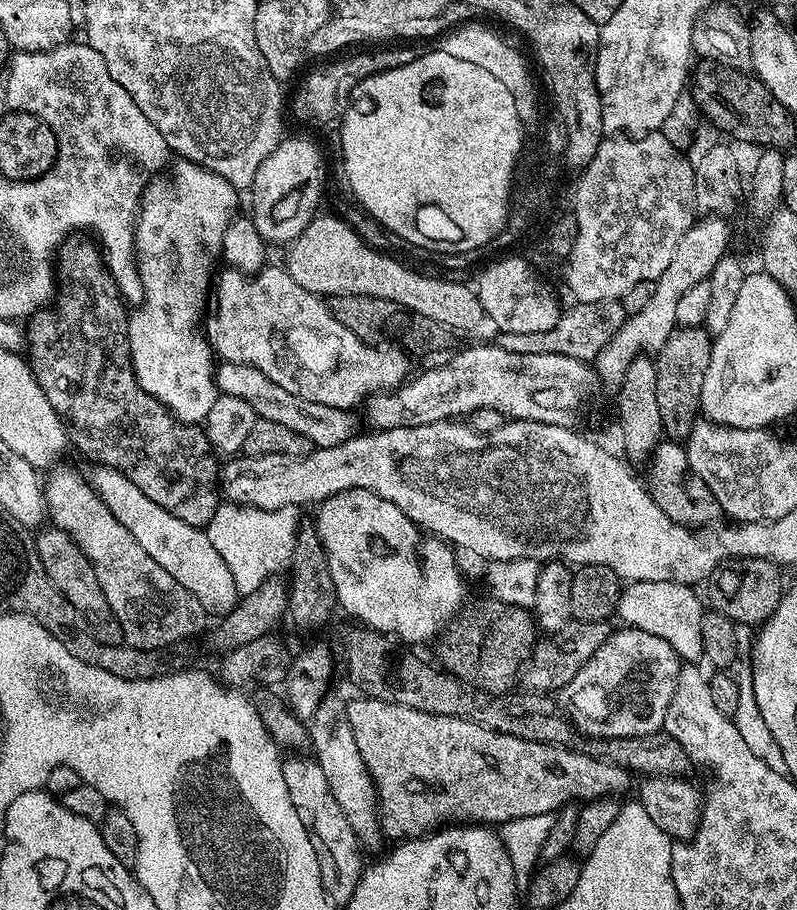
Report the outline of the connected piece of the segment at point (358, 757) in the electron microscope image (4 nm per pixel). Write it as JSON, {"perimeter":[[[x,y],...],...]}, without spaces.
{"perimeter":[[[325,698],[307,721],[306,736],[310,744],[312,740],[312,748],[316,751],[314,759],[322,766],[322,774],[326,774],[326,782],[330,782],[334,798],[338,798],[338,806],[342,806],[342,814],[346,814],[346,822],[350,822],[354,834],[365,849],[378,847],[382,833],[376,786],[372,783],[366,762],[362,762],[362,754],[358,754],[354,730],[350,730],[347,707],[336,700]]]}

